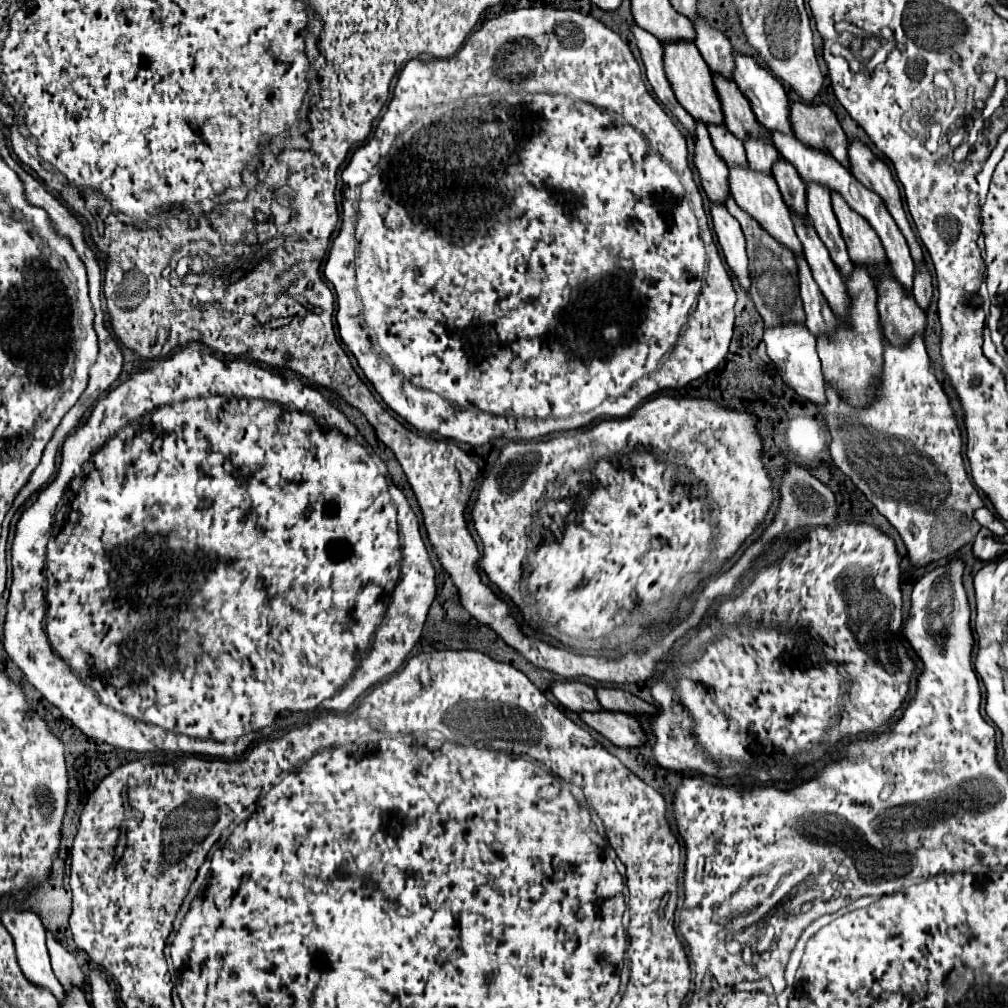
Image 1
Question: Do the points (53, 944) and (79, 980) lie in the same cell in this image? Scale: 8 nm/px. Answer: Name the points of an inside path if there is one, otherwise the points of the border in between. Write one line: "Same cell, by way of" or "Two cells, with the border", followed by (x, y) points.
Same cell, by way of (61, 964)

